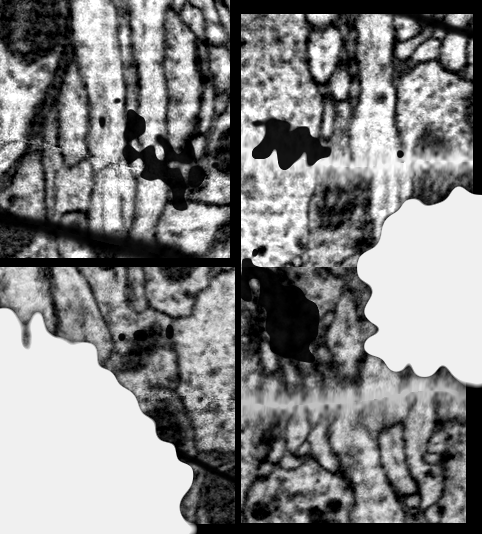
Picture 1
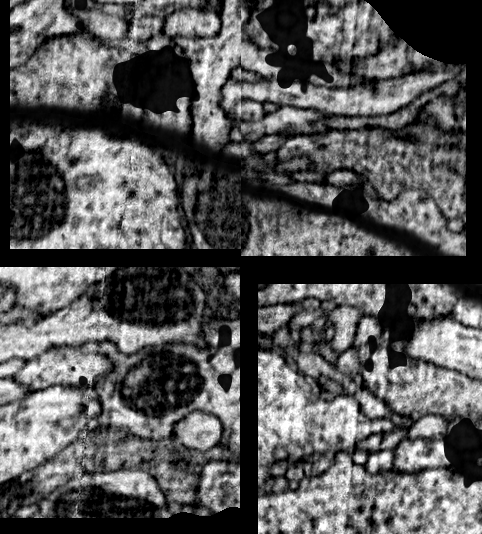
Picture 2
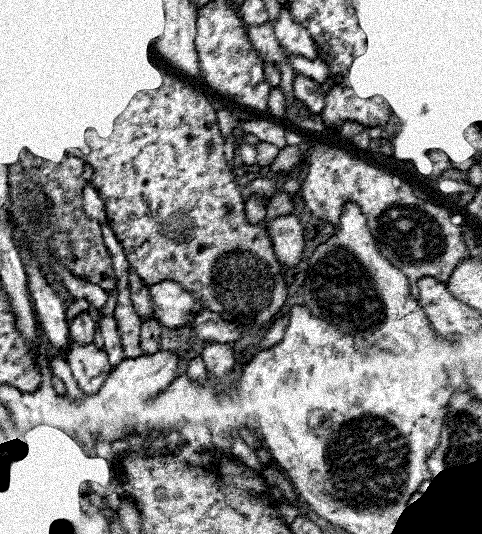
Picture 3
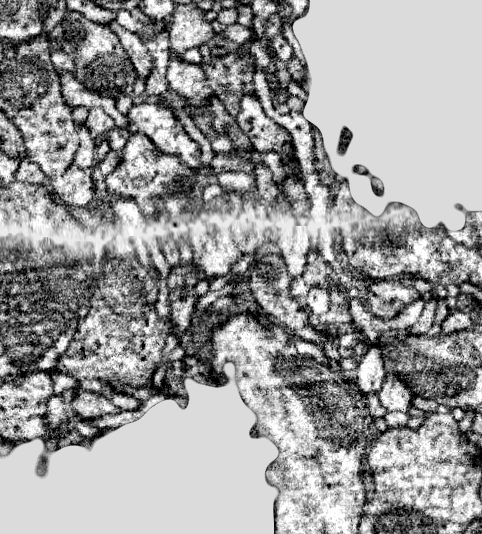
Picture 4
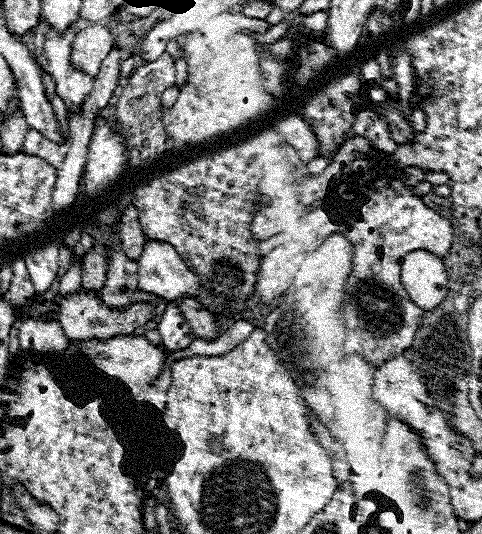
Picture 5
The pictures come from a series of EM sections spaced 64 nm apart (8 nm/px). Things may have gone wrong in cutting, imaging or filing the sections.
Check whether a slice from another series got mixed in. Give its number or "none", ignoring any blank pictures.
4

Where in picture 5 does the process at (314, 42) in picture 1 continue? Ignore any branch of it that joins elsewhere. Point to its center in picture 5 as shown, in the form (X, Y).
(161, 272)

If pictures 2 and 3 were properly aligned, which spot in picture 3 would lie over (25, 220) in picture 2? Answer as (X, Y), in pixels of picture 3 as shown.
(384, 448)

